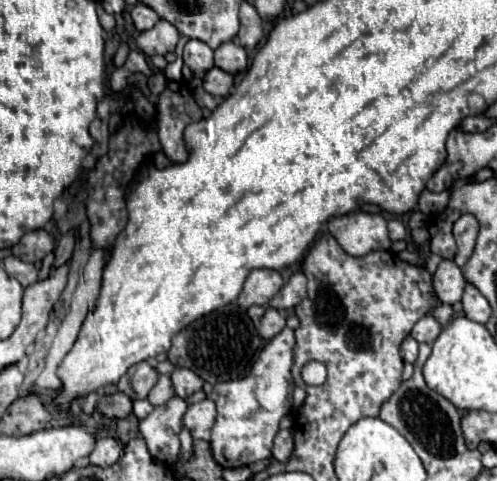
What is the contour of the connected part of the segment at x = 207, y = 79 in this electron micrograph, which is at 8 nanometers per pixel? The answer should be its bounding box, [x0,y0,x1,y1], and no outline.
[204,66,234,98]

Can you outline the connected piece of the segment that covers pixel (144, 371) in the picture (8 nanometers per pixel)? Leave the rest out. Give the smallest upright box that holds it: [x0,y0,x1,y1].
[116,362,158,400]

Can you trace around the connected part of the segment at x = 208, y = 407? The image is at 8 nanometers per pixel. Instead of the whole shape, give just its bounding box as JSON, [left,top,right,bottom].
[184,398,216,442]

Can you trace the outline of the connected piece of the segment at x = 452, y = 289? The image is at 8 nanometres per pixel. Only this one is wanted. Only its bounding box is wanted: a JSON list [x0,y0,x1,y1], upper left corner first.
[434,260,466,304]

